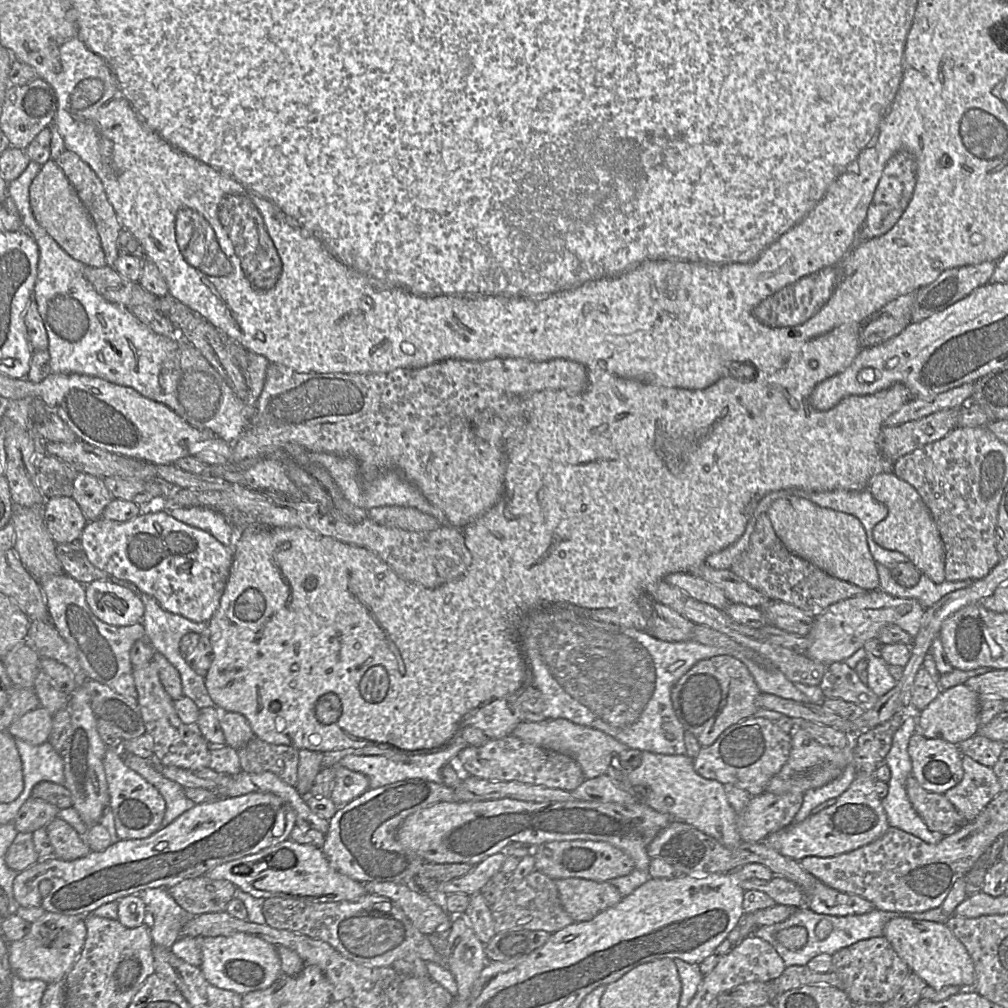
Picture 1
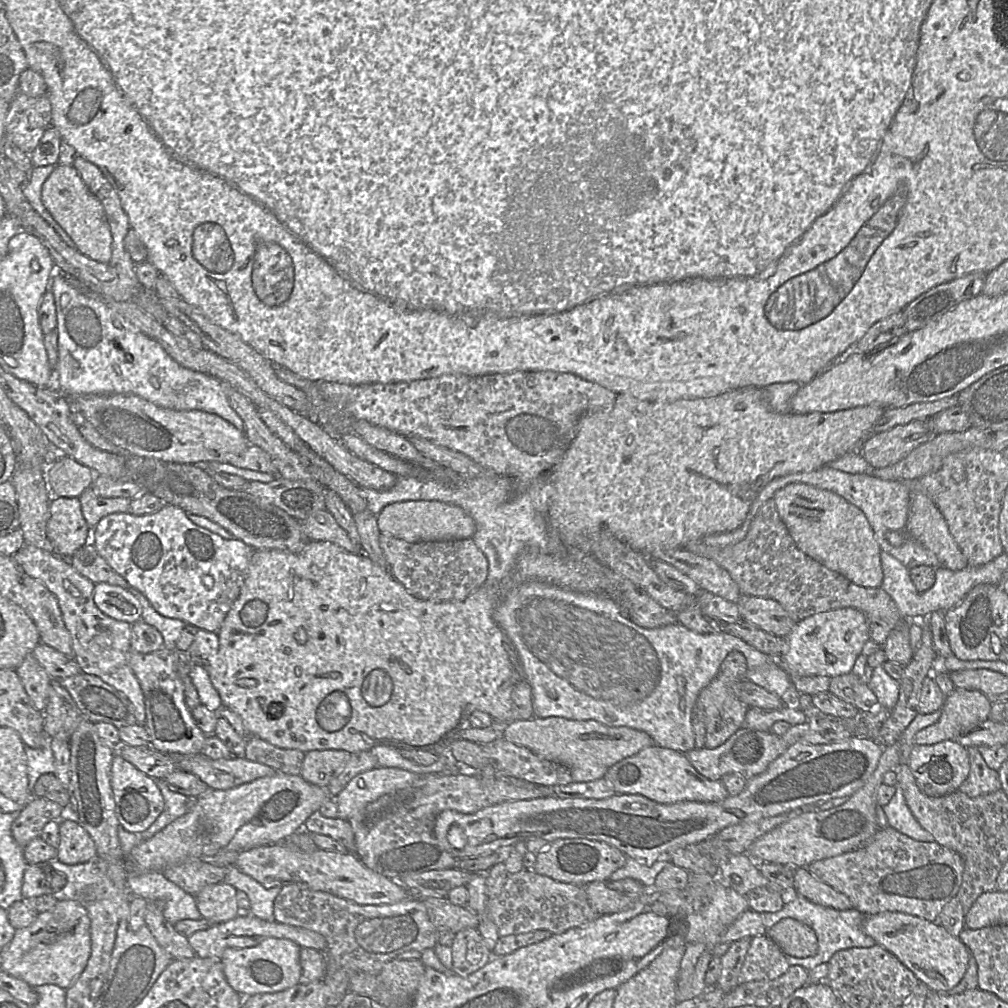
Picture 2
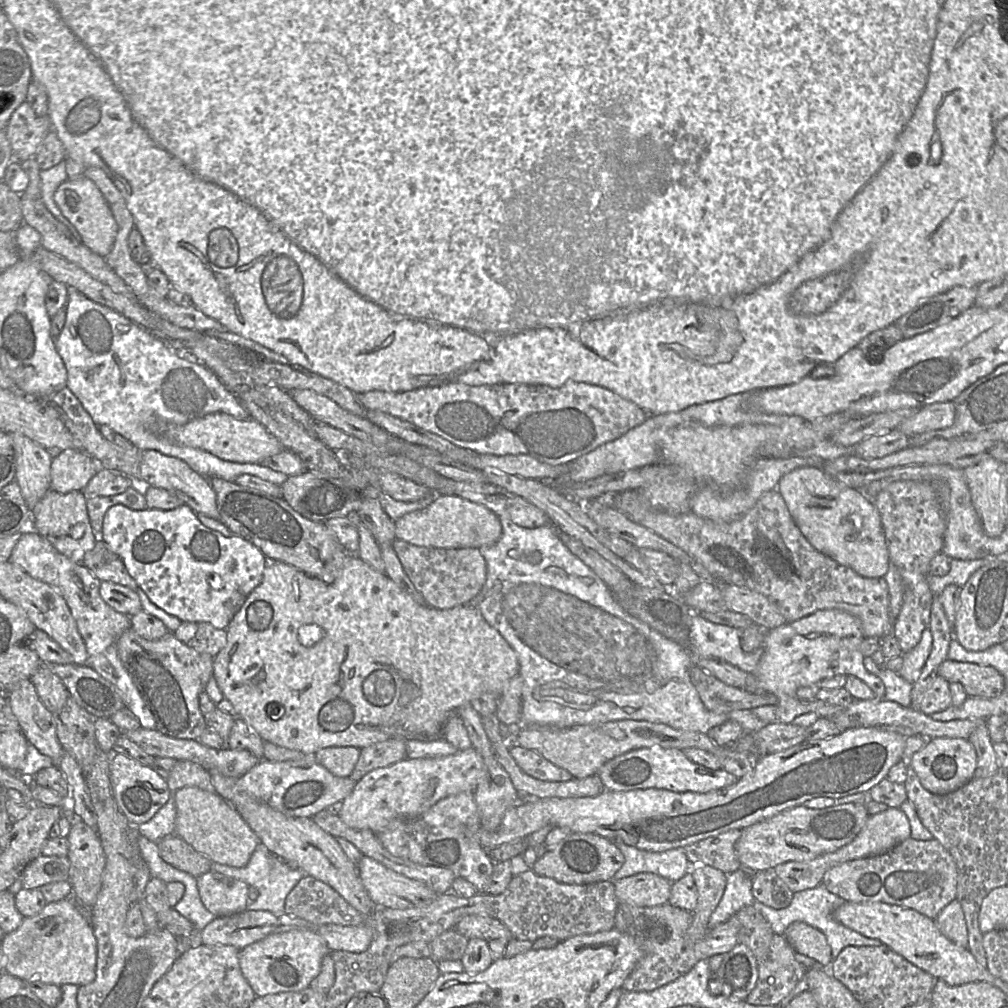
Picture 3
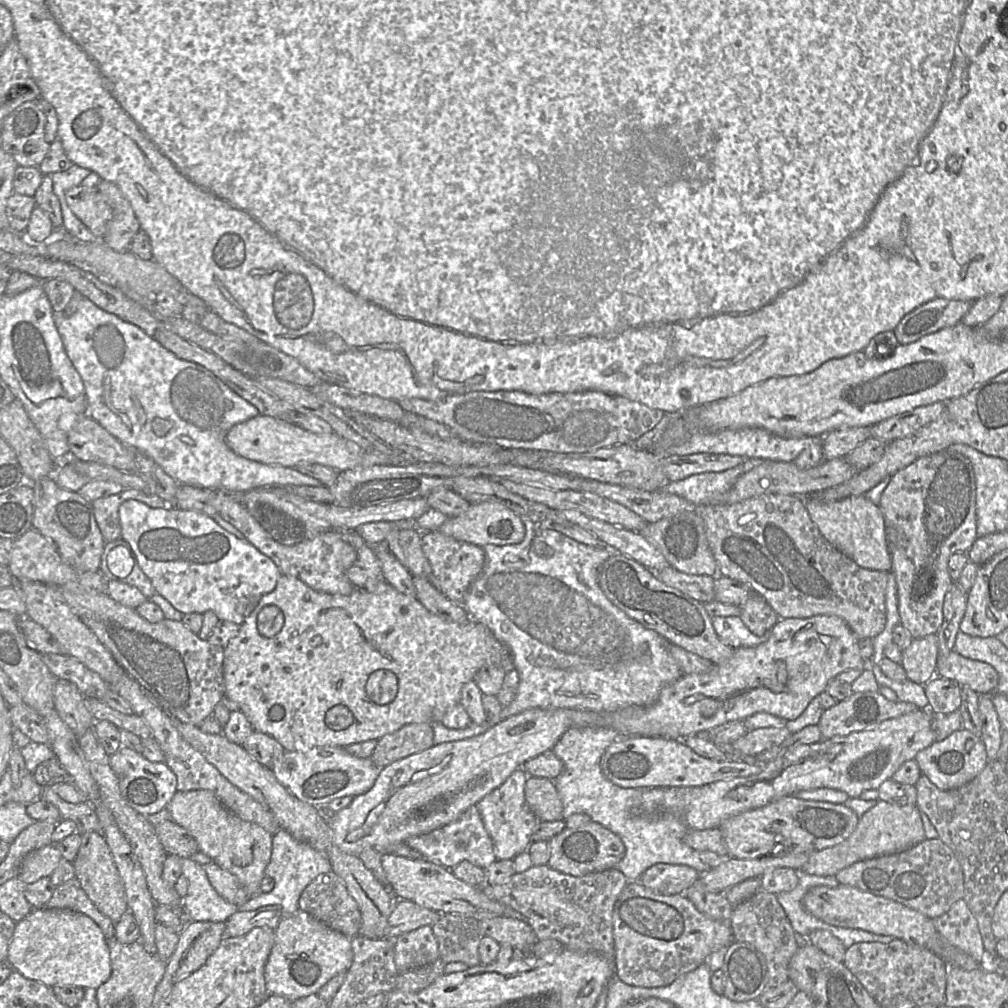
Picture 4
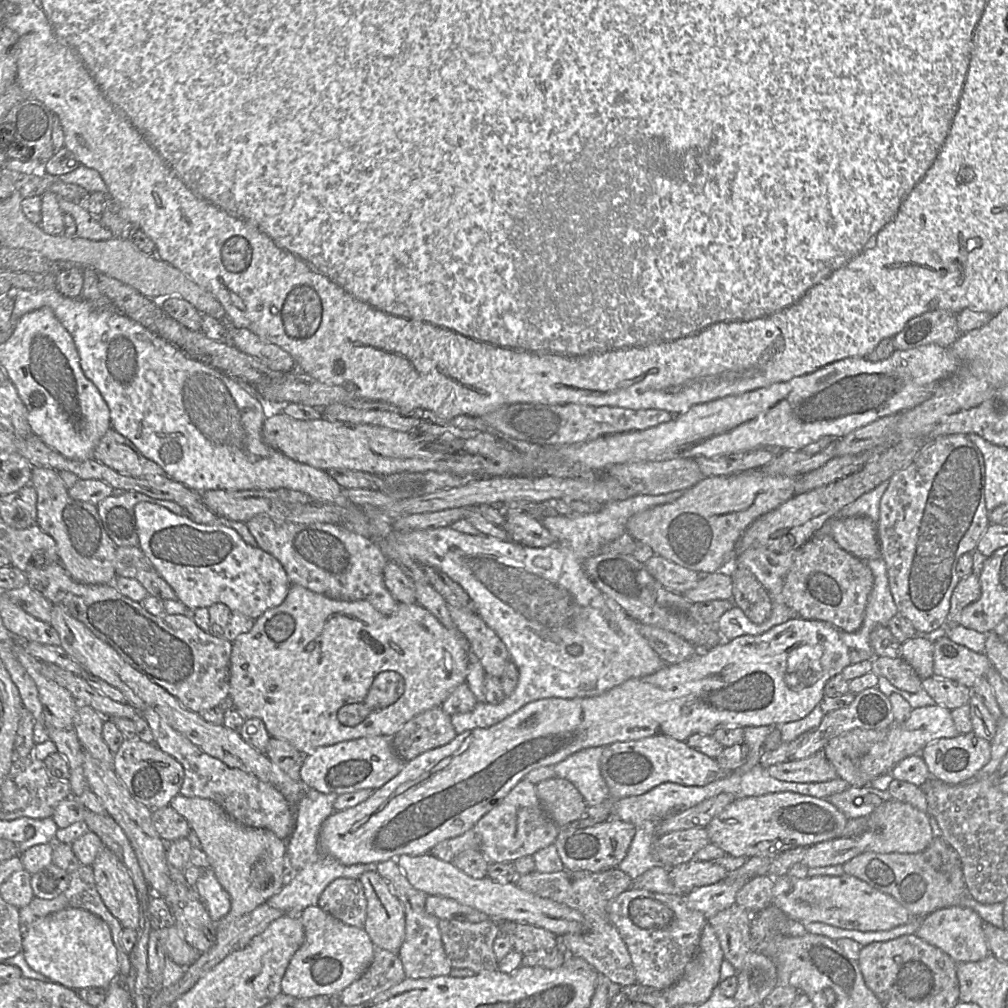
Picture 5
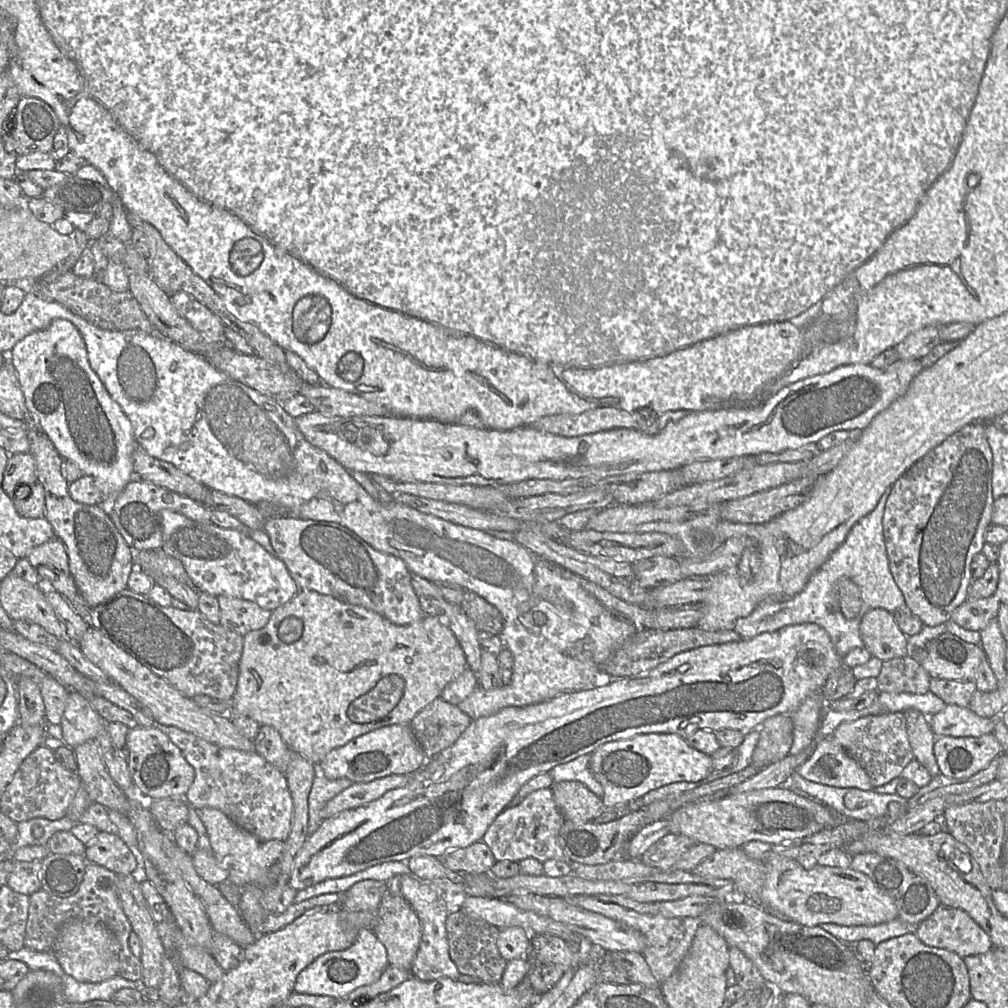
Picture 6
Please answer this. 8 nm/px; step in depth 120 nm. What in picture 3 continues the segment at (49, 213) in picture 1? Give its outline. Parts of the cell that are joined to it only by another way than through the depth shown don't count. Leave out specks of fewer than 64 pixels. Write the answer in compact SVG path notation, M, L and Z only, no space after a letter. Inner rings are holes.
M85 176L67 179L56 189L54 201L65 218L79 232L81 242L93 253L105 258L113 247L118 225L105 197L96 184Z

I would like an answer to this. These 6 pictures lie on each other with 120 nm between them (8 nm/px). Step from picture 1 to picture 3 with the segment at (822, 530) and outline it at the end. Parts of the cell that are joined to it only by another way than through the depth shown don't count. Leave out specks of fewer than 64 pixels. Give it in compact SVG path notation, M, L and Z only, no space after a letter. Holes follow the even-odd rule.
M813 466L787 473L776 489L794 522L816 550L865 578L880 578L887 573L890 559L881 516L875 503L859 490L846 486L822 468Z

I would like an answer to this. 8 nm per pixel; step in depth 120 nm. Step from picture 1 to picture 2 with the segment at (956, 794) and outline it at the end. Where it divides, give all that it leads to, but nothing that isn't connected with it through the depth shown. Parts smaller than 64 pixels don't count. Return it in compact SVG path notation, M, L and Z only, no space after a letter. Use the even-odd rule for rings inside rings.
M977 747L967 749L970 770L958 791L965 793L969 797L977 797L1001 789L998 770L993 770L986 764Z

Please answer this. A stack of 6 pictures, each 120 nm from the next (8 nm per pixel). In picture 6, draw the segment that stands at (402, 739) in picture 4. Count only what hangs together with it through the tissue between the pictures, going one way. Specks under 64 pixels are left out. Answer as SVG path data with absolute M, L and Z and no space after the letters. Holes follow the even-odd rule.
M439 697L419 711L409 726L429 758L454 744L471 723L472 719L458 705Z

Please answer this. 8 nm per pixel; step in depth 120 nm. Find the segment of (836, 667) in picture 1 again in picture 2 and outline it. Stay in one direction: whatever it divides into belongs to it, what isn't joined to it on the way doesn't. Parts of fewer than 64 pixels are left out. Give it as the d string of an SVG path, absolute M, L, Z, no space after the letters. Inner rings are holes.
M853 672L831 677L828 691L856 706L860 712L874 710L879 705L873 691Z

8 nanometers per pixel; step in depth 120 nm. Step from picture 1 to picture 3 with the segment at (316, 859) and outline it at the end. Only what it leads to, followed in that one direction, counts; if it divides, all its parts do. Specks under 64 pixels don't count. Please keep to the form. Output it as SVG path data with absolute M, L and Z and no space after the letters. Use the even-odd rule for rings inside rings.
M364 855L357 863L357 870L365 889L377 907L393 909L421 907L430 904L438 895L443 895L437 894L424 882L403 876Z

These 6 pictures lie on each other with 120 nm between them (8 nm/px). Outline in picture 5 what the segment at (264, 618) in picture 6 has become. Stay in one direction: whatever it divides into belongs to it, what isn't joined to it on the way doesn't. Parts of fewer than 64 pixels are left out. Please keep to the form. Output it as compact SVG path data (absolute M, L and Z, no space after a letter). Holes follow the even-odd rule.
M216 603L208 608L209 631L219 639L233 642L239 635L249 632L255 620L231 610L222 603Z

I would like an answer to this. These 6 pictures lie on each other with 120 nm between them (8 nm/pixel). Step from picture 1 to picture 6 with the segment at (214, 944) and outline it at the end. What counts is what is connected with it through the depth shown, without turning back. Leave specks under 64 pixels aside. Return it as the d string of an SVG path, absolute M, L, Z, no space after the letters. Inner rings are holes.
M371 929L358 930L356 940L345 950L329 951L317 957L297 976L294 992L312 995L328 995L337 1000L346 997L359 986L375 982L389 965L385 946Z

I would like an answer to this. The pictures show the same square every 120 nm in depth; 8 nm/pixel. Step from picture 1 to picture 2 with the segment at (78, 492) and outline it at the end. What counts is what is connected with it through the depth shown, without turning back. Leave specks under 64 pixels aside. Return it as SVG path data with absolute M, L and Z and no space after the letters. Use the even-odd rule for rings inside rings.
M91 488L85 490L79 497L82 514L89 527L94 528L99 521L113 513L129 513L132 499L104 498L97 495Z

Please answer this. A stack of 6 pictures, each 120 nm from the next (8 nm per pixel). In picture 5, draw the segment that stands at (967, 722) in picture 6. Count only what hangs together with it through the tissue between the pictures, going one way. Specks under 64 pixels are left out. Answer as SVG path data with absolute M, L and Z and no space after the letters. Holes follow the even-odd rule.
M926 706L911 711L910 716L901 724L894 723L889 727L886 738L874 744L861 758L860 771L869 777L869 782L886 774L906 757L920 754L922 749L936 740L954 738L960 733L955 727L951 710L938 706Z

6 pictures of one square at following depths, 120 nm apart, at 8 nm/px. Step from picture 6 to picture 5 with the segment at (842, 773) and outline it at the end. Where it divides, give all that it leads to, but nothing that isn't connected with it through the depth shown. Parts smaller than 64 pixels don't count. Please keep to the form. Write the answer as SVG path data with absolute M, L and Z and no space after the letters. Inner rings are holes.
M823 750L802 760L787 760L769 766L765 771L773 778L787 782L818 783L838 777L836 769L827 760Z

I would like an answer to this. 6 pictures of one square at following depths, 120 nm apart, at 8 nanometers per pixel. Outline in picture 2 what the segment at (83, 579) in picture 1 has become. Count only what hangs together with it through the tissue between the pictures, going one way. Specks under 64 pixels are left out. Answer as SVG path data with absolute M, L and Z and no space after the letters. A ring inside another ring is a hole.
M90 527L90 536L87 544L78 549L69 559L71 565L84 577L93 583L108 583L120 586L130 592L132 587L119 575L106 560L98 553L93 538L93 529Z

